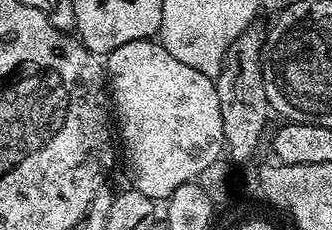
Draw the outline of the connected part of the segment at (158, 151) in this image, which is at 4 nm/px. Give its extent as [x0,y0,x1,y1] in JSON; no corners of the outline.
[105,40,224,199]

